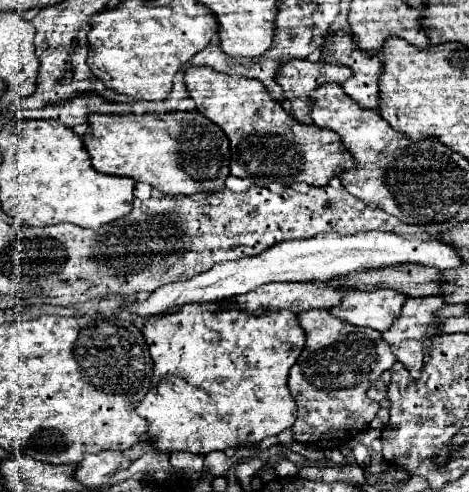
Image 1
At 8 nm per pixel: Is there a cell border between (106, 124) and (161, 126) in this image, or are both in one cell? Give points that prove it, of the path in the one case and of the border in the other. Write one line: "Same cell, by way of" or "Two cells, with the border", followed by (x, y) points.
Same cell, by way of (154, 125)

